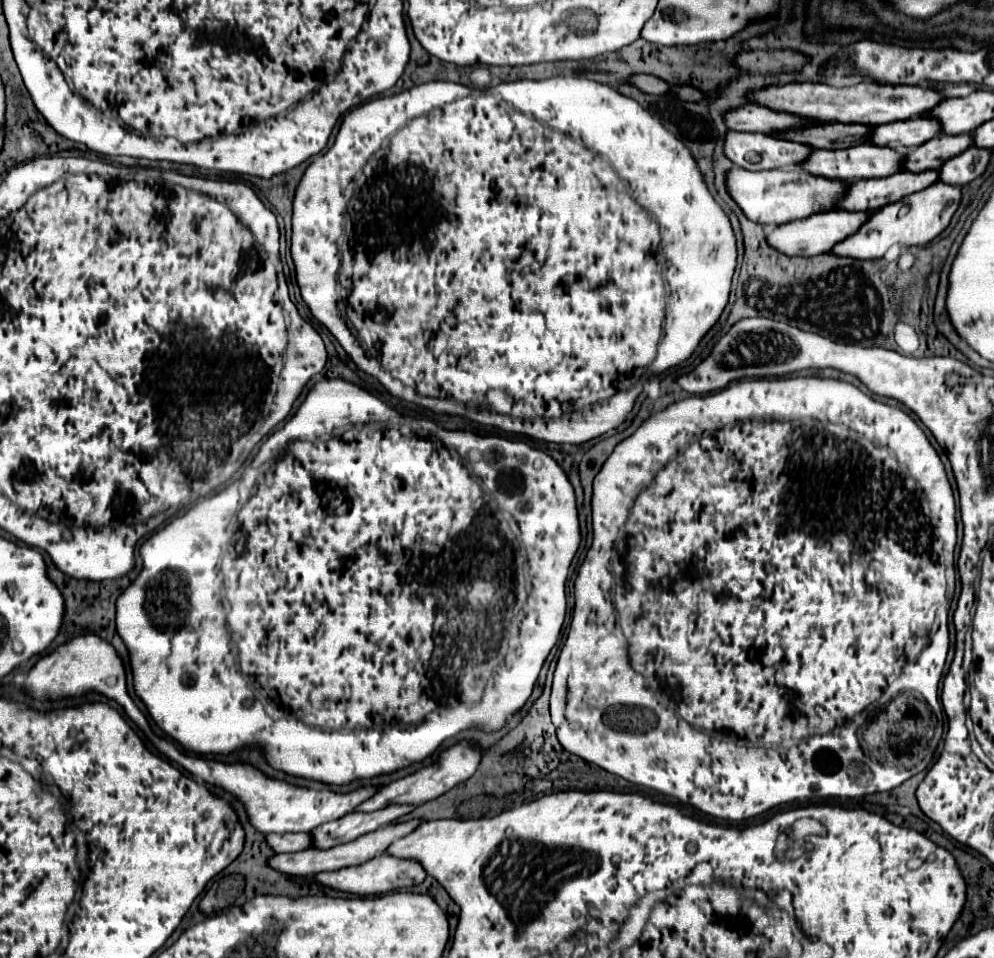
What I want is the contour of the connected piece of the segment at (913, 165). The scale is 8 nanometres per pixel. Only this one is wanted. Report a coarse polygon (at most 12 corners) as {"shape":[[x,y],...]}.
{"shape":[[940,134],[914,148],[904,170],[938,170],[972,146],[972,134]]}

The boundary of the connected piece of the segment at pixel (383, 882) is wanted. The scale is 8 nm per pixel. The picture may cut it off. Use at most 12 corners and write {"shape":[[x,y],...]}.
{"shape":[[392,854],[316,874],[320,884],[374,896],[424,882],[428,872]]}

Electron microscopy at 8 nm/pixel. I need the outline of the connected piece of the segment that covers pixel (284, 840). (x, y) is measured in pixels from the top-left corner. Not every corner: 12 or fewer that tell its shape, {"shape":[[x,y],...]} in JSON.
{"shape":[[268,834],[274,852],[312,846],[312,834]]}

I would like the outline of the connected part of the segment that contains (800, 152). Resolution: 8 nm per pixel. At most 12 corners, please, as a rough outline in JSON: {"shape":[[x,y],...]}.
{"shape":[[728,132],[726,156],[746,170],[798,166],[812,146]]}

